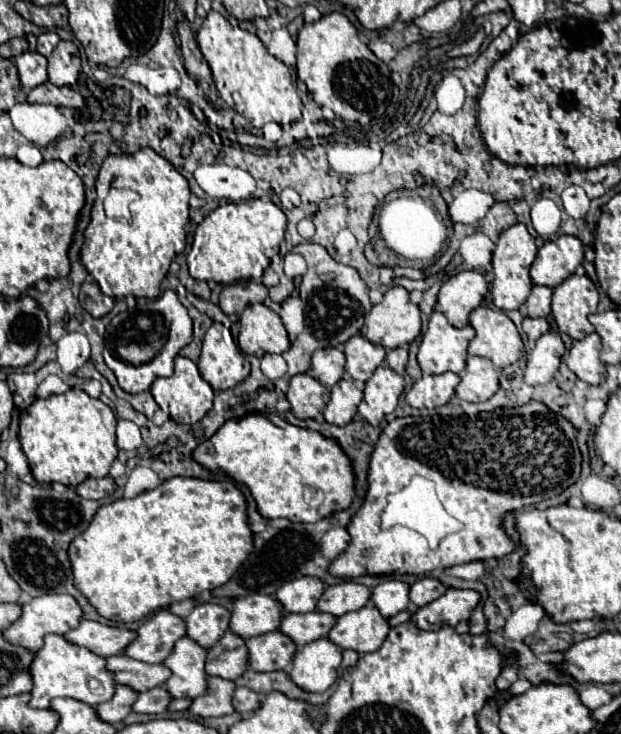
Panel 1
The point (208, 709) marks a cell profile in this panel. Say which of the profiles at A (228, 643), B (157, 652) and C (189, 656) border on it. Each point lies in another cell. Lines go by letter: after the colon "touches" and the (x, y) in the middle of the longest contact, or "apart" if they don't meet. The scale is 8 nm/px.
A: touches (222, 677)
B: apart
C: touches (205, 689)

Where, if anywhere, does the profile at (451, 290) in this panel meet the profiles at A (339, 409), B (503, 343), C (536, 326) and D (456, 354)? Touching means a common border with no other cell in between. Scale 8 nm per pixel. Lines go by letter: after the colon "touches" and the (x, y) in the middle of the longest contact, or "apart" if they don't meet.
A: apart
B: touches (471, 312)
C: apart
D: touches (448, 321)

